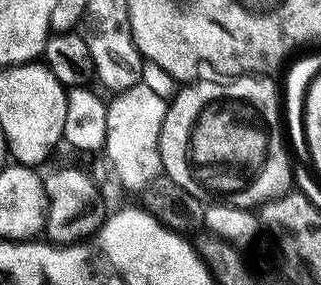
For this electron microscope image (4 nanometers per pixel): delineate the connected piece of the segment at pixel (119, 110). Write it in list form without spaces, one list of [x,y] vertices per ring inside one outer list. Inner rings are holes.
[[[142,82],[135,83],[130,89],[115,94],[107,100],[108,112],[106,113],[106,145],[103,154],[108,155],[112,162],[112,171],[116,174],[116,179],[128,191],[143,192],[145,187],[149,187],[155,179],[161,178],[162,173],[150,173],[150,171],[162,171],[160,157],[150,157],[144,159],[140,157],[142,153],[142,143],[150,143],[158,119],[164,119],[169,100],[158,97],[158,93],[153,93],[147,85]]]

